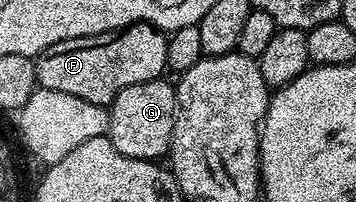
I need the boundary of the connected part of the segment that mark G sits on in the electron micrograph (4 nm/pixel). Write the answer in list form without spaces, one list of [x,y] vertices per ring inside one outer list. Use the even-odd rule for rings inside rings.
[[[157,79],[146,83],[134,83],[126,91],[118,91],[108,109],[107,137],[130,159],[156,161],[172,147],[174,123],[176,122],[176,86],[168,79]]]

